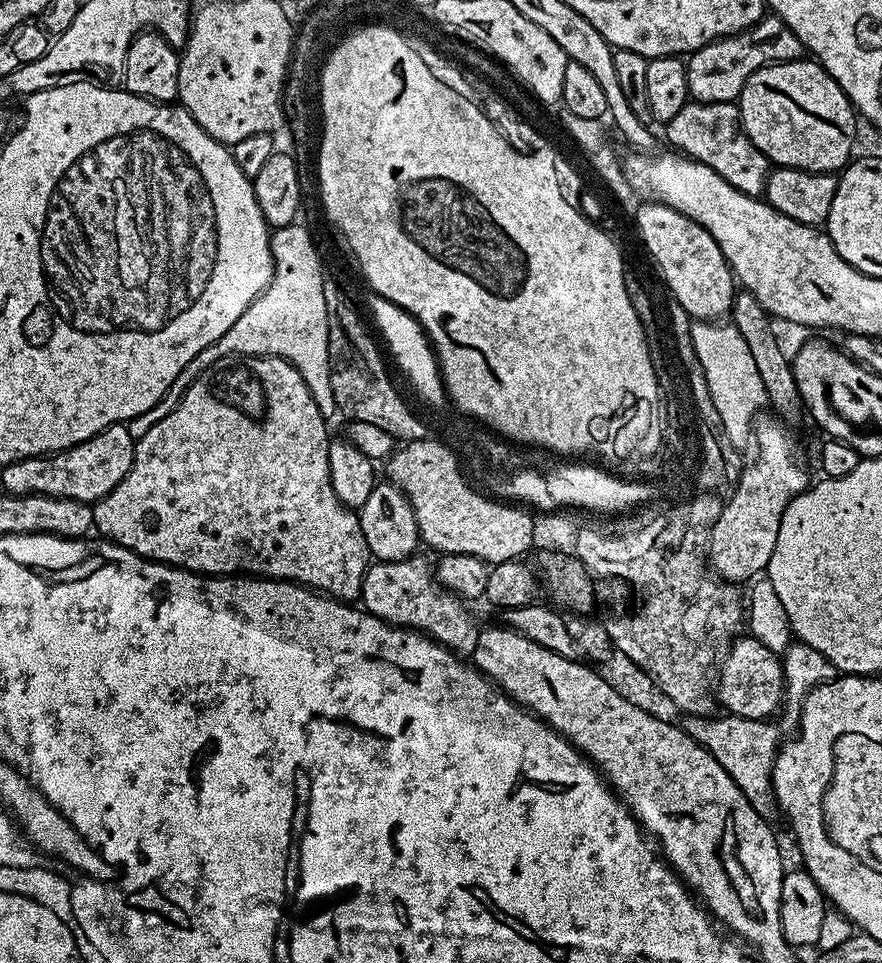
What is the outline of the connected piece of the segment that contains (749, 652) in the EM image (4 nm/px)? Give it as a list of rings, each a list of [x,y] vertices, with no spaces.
[[[750,634],[741,635],[732,646],[728,653],[723,653],[720,676],[718,672],[714,680],[714,695],[719,707],[725,713],[751,720],[775,717],[784,702],[784,665],[781,657],[766,650],[766,646]]]

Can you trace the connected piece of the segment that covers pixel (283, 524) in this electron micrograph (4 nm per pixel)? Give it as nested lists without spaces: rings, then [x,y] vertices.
[[[227,356],[226,358],[222,358],[210,365],[206,370],[202,370],[202,374],[198,374],[196,381],[186,390],[186,394],[182,394],[178,406],[174,406],[174,410],[170,410],[170,414],[166,414],[166,418],[162,418],[162,422],[154,422],[154,426],[150,426],[150,430],[146,430],[146,434],[142,434],[142,438],[135,441],[136,453],[134,454],[132,465],[126,474],[126,478],[122,478],[122,482],[118,482],[118,486],[114,486],[114,490],[110,490],[110,494],[106,494],[101,500],[95,501],[92,504],[92,509],[94,510],[93,529],[103,539],[110,540],[112,543],[122,546],[134,554],[145,556],[148,560],[157,560],[160,564],[170,564],[173,568],[185,568],[188,572],[198,572],[205,576],[247,574],[269,580],[290,580],[293,584],[303,584],[306,588],[323,592],[324,595],[331,596],[333,600],[343,600],[345,602],[359,601],[360,591],[362,590],[362,578],[366,574],[370,563],[370,553],[366,546],[366,537],[362,534],[359,515],[353,509],[340,503],[340,499],[334,494],[334,486],[330,484],[330,458],[328,457],[330,435],[328,436],[327,427],[329,428],[329,425],[326,423],[323,414],[318,410],[318,402],[314,402],[314,398],[310,394],[306,382],[302,380],[302,374],[290,361],[283,360],[277,356]]]

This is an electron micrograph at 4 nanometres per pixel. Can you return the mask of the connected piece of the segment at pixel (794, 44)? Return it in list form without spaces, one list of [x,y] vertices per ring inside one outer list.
[[[765,14],[756,25],[737,36],[723,36],[721,40],[702,46],[687,57],[688,94],[698,104],[731,104],[739,101],[742,86],[765,64],[785,64],[805,55],[804,43],[774,14]]]

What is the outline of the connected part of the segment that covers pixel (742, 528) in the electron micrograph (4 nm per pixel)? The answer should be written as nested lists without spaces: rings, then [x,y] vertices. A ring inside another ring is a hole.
[[[757,419],[754,425],[756,457],[745,463],[739,484],[731,490],[708,535],[707,563],[715,575],[729,582],[751,581],[767,569],[786,506],[810,484],[804,452],[788,433],[787,423],[764,419]]]

